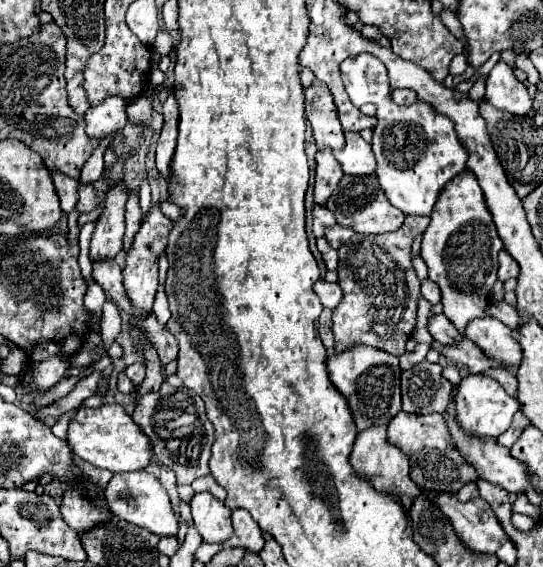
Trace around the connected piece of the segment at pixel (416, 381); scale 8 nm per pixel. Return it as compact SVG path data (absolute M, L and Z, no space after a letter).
M423 360L401 374L403 412L443 414L453 400L453 390L455 386L443 376L443 366Z

